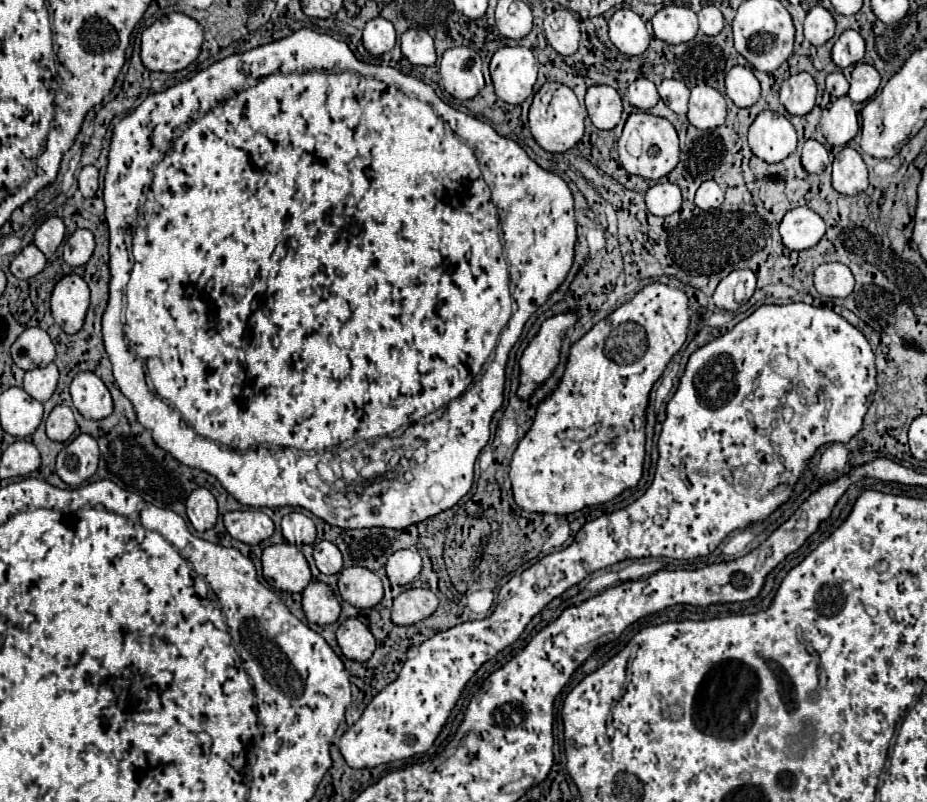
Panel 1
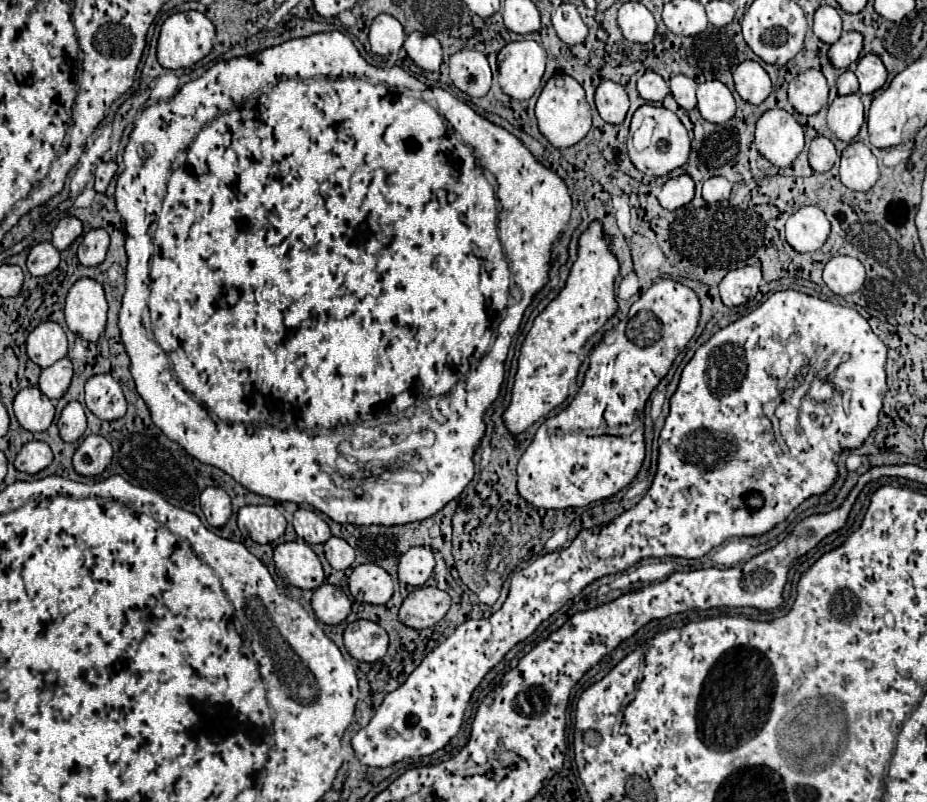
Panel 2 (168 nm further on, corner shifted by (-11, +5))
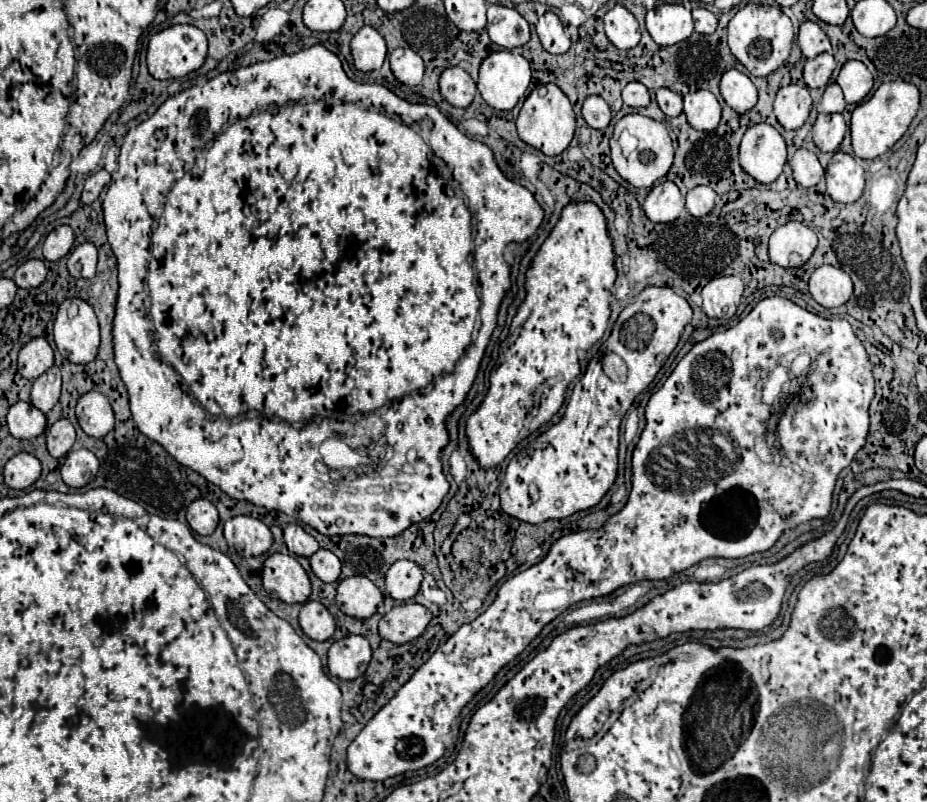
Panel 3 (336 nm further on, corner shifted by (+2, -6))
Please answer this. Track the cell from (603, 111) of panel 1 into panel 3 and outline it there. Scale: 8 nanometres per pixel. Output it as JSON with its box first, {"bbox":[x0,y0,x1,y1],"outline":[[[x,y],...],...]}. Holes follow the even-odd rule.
{"bbox":[582,95,612,129],"outline":[[[592,95],[582,105],[582,117],[592,129],[606,129],[612,119],[612,113],[610,113],[608,103],[602,97]]]}

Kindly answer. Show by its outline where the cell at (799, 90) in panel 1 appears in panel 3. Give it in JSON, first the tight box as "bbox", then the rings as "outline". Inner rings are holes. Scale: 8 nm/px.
{"bbox":[774,85,812,129],"outline":[[[786,85],[776,93],[774,115],[784,129],[798,129],[806,123],[812,109],[812,97],[804,85]]]}

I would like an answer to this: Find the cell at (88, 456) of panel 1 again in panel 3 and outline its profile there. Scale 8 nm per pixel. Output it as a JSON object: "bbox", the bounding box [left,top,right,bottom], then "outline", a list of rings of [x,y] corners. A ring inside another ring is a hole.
{"bbox":[62,449,98,487],"outline":[[[76,449],[66,455],[62,465],[62,479],[68,487],[84,487],[88,485],[98,471],[98,459],[88,449]]]}

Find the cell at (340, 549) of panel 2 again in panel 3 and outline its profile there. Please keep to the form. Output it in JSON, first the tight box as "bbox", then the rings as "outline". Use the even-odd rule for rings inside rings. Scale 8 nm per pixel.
{"bbox":[310,549,340,583],"outline":[[[318,549],[310,557],[310,565],[316,577],[322,579],[324,583],[334,583],[340,577],[340,559],[328,549]]]}

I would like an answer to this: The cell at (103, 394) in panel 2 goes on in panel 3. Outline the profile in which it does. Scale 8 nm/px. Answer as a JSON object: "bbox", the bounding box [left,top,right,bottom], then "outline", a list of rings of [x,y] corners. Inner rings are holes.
{"bbox":[76,391,114,437],"outline":[[[88,391],[78,399],[76,419],[90,437],[104,437],[114,429],[114,411],[108,399],[98,391]]]}

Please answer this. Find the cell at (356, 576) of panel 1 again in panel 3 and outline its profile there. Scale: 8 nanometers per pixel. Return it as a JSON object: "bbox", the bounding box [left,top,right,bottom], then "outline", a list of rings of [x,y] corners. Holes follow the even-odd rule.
{"bbox":[336,575,382,619],"outline":[[[354,575],[340,581],[336,603],[342,613],[366,619],[376,613],[376,607],[382,603],[382,593],[370,579]]]}

